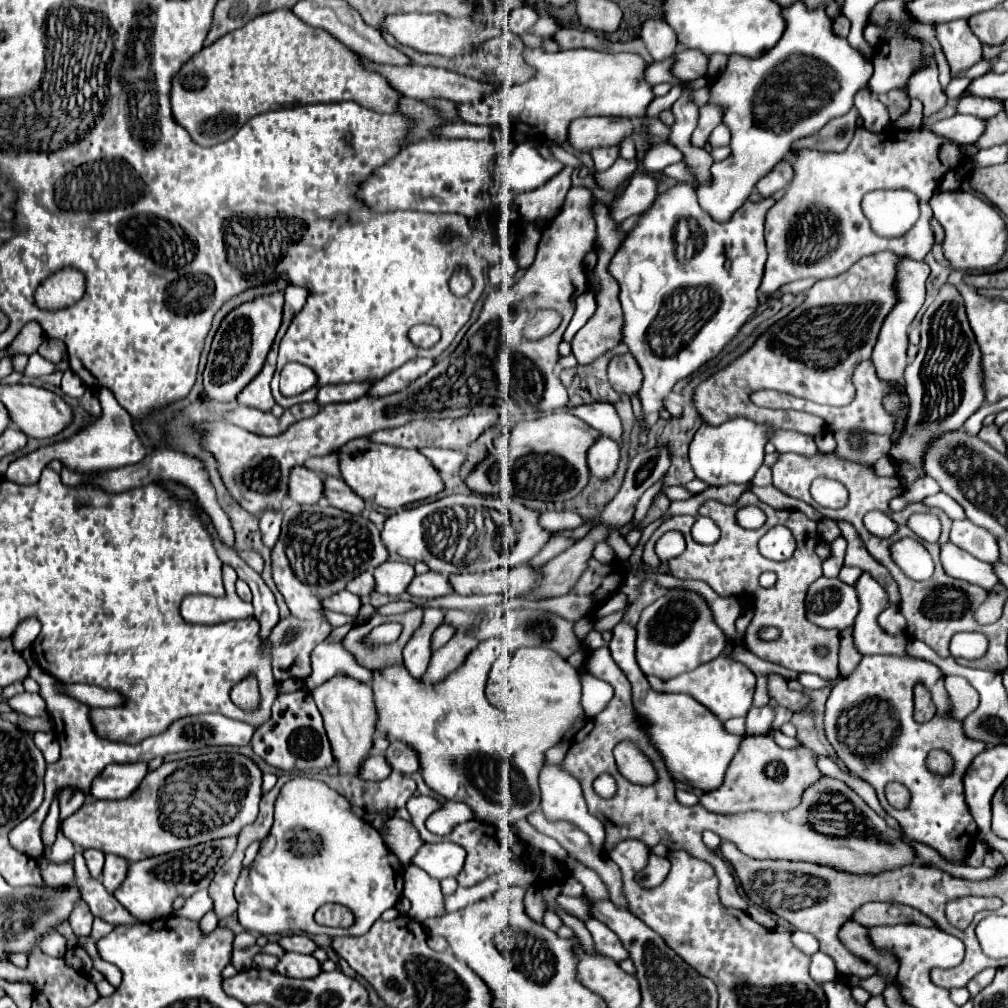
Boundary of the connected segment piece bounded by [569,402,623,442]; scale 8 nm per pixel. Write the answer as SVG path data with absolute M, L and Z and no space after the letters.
M595 402L595 404L585 404L585 406L577 406L569 410L573 416L581 418L583 422L587 422L591 428L599 430L601 434L609 434L613 440L619 442L621 438L621 420L615 412L615 408L611 404L603 404L603 402Z

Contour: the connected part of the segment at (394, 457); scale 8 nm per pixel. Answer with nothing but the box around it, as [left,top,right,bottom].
[335,436,443,510]

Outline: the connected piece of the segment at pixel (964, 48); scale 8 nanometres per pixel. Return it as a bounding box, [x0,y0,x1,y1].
[937,20,981,76]

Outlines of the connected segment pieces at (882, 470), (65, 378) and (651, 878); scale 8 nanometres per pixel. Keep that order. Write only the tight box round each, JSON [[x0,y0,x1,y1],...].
[[873,456,897,478],[61,368,86,399],[635,854,669,888]]

